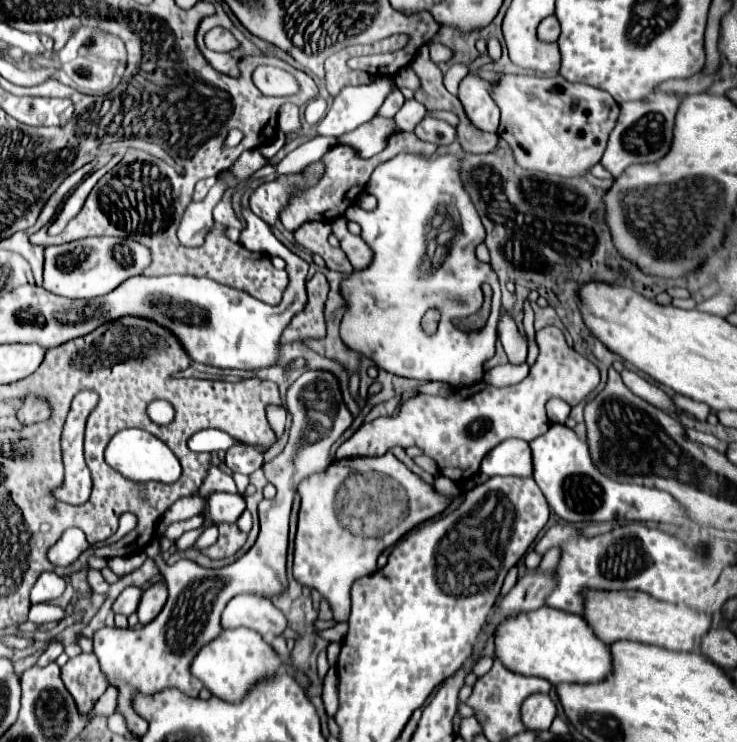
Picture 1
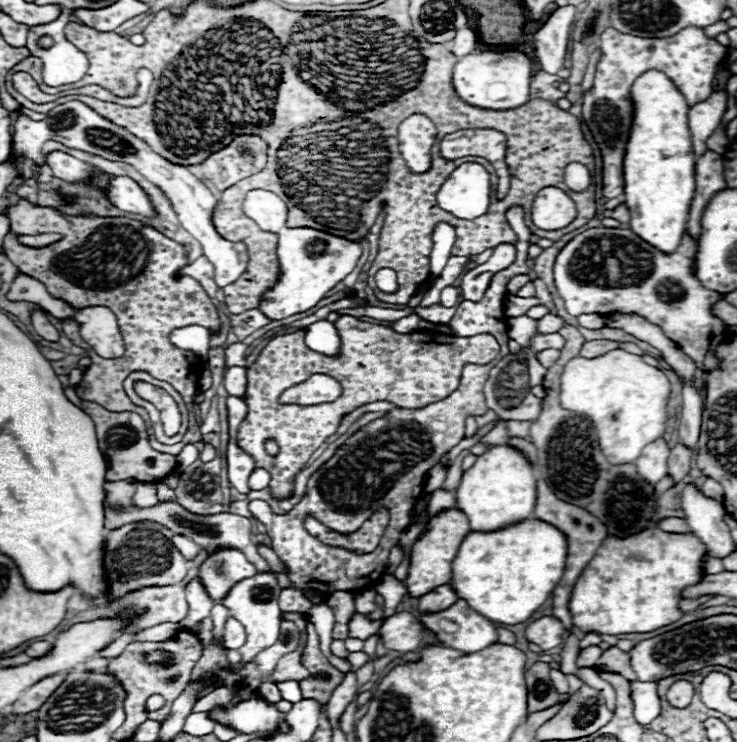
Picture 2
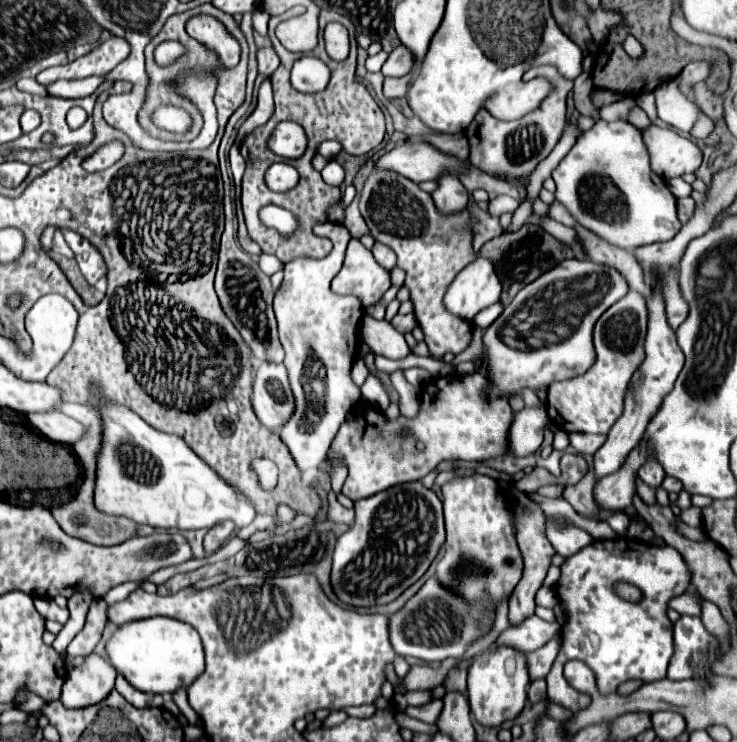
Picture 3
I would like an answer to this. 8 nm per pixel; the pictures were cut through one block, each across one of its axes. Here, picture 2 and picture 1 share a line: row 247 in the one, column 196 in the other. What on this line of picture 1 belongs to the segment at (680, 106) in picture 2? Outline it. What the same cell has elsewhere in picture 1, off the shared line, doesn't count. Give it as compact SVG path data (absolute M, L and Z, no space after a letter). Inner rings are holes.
M232 628L222 630L208 646L202 646L196 658L190 664L190 672L196 674L196 678L218 698L226 702L240 702L240 698L248 692L248 686L252 682L272 676L280 670L282 662L278 654L272 650L272 646L258 634L248 628Z

